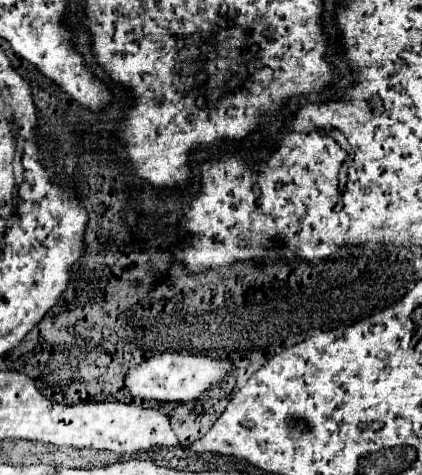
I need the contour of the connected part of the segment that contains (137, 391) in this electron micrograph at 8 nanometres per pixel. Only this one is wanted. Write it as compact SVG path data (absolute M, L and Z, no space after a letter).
M165 352L145 360L141 366L131 368L127 374L127 388L133 396L145 400L169 400L169 402L193 402L203 390L211 388L211 384L219 382L223 376L231 372L231 360L213 360L207 356L195 354L179 354Z

